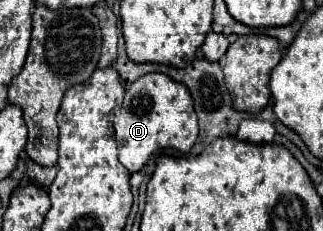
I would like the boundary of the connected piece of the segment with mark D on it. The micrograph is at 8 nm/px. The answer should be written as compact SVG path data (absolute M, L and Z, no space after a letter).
M148 74L126 88L124 104L114 116L114 136L120 148L120 162L130 174L140 172L154 150L174 148L188 152L198 138L198 118L186 86L170 80L164 74Z

